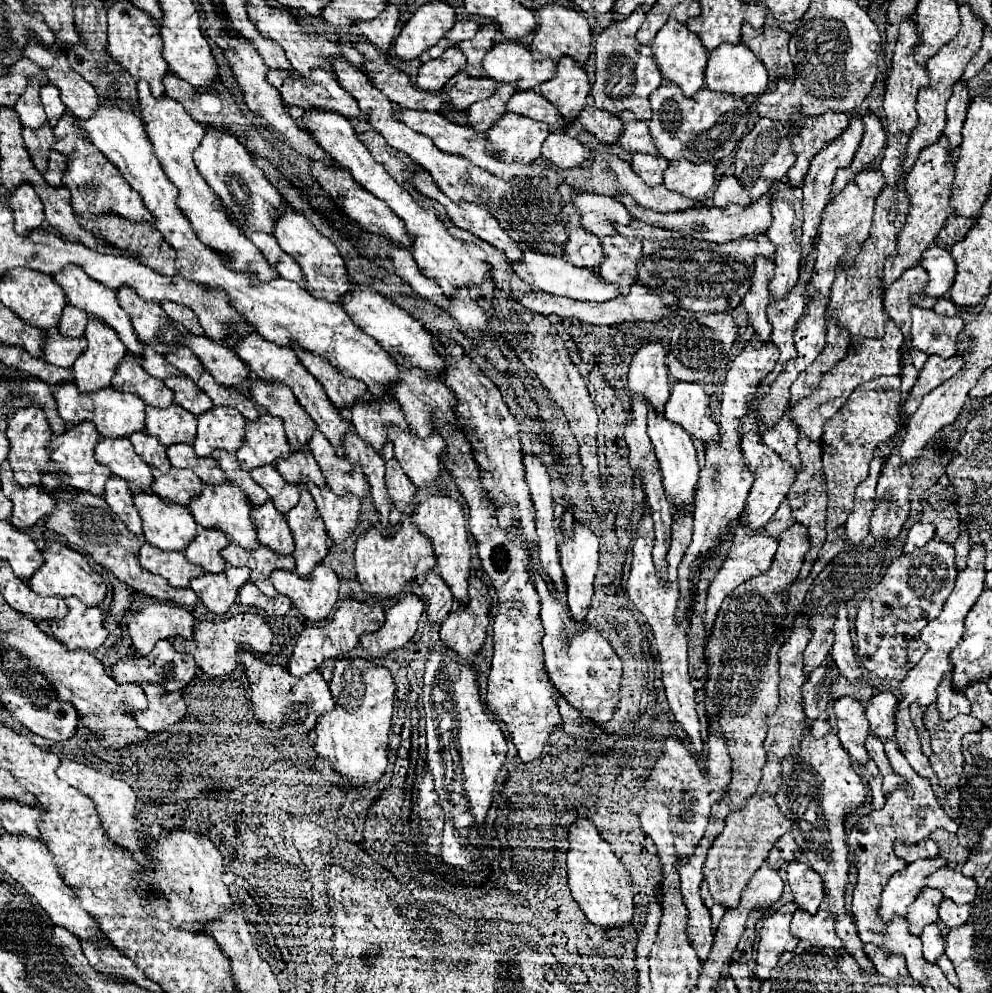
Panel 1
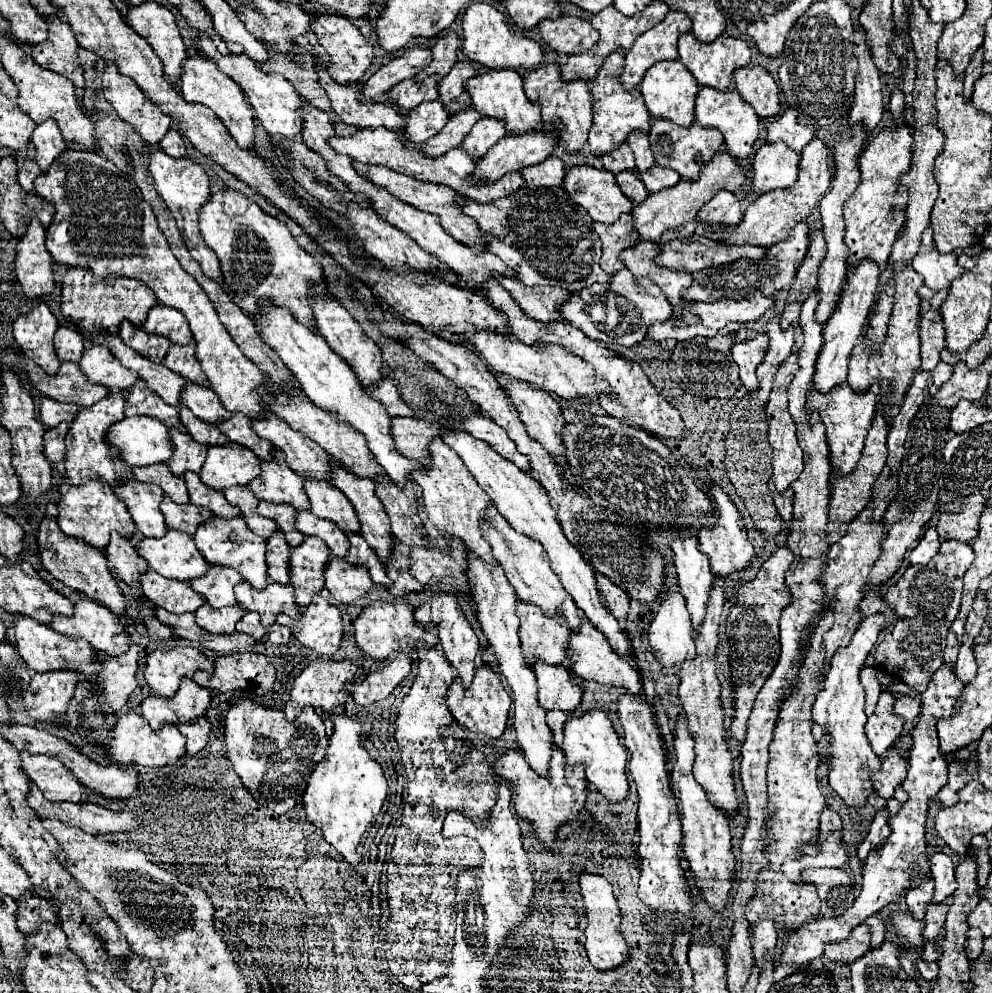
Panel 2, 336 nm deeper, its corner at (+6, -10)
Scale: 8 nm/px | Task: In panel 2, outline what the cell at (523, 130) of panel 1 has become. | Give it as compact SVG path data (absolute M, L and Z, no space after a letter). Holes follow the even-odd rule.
M365 127L365 129L359 129L355 135L347 135L347 137L331 137L329 139L329 147L335 149L337 153L341 155L349 155L351 159L355 161L361 161L361 163L375 163L375 165L385 165L397 173L403 173L407 177L415 177L415 179L421 179L421 181L431 181L431 183L445 183L447 187L455 189L457 193L477 201L477 203L491 203L495 199L501 199L501 197L507 197L509 193L521 189L525 185L525 181L521 179L519 173L513 173L513 175L505 175L505 179L499 179L497 183L489 183L489 187L473 187L469 183L469 175L473 173L473 167L475 167L475 161L465 153L461 151L459 147L447 151L445 155L441 157L435 157L435 159L429 159L425 157L421 151L417 149L407 149L403 147L403 141L399 139L399 135L395 131L389 131L385 127Z

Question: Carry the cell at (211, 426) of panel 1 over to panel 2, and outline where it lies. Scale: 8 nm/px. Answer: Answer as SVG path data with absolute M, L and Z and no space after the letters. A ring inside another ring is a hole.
M227 443L225 447L209 447L199 477L207 487L223 491L233 485L249 485L259 477L259 473L261 461L251 449Z

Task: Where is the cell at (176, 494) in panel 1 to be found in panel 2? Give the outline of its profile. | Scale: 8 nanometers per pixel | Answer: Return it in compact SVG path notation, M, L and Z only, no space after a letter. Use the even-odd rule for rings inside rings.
M169 497L163 499L161 511L165 515L169 529L177 529L177 531L183 531L187 535L193 535L201 523L213 519L213 513L209 509L199 509L191 503L177 505Z

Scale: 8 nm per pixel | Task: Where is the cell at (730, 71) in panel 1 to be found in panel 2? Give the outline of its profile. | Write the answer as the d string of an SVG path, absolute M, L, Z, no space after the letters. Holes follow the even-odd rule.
M701 87L697 101L695 101L695 121L701 123L701 127L713 127L719 129L723 139L725 139L725 147L727 151L743 161L751 155L753 143L757 139L757 129L759 129L759 117L753 111L753 107L749 103L745 103L741 99L741 95L737 95L737 91L713 91L711 87Z

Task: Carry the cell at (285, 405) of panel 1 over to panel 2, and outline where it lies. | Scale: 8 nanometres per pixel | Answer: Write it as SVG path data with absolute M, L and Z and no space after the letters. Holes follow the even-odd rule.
M305 479L305 491L311 501L311 513L333 521L345 533L361 533L361 523L351 501L331 483L313 483Z

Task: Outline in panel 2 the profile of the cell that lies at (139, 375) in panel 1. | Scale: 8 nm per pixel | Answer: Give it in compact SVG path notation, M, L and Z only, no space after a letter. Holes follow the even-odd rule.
M139 381L141 387L125 389L125 417L131 415L149 415L159 419L167 427L177 427L179 431L185 431L183 423L179 421L179 409L167 405L159 395L155 395L143 381Z

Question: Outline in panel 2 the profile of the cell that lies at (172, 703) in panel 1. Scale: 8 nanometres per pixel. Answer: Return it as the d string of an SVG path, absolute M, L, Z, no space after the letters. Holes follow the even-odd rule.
M201 717L197 723L177 725L177 727L187 737L187 755L195 755L207 745L209 731L211 731L211 723L207 717Z

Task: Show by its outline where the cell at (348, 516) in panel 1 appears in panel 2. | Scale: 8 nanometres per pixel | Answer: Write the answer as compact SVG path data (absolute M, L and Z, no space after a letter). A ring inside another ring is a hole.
M331 559L325 569L325 587L343 605L353 605L359 597L371 591L373 581L361 567L353 567L347 561Z

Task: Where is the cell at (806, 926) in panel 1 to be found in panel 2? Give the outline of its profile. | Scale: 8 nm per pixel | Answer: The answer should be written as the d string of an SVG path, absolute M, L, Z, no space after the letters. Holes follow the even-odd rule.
M859 925L853 929L851 937L833 945L825 945L825 957L831 961L853 963L863 957L871 949L871 929L867 925Z

